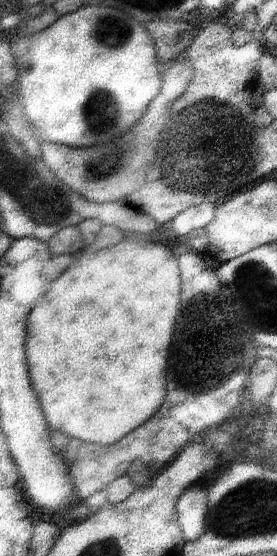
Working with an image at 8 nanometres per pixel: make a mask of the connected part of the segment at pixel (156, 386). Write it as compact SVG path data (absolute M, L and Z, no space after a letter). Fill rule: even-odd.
M125 238L115 248L91 252L89 246L75 256L75 262L55 280L49 282L47 290L39 300L33 304L31 314L27 316L27 336L25 336L25 352L27 352L27 370L31 378L31 388L35 390L35 396L41 404L41 410L45 414L45 420L49 424L49 430L59 430L67 434L69 438L77 438L81 442L93 442L101 446L111 446L119 440L123 440L129 432L143 426L151 416L159 412L159 408L165 402L167 396L167 352L171 344L171 334L175 332L175 320L181 304L181 272L179 272L179 260L173 256L173 252L161 244L153 242L137 242L135 238Z

